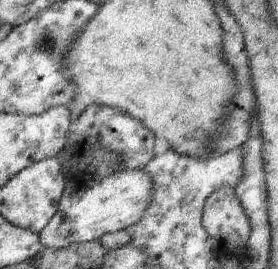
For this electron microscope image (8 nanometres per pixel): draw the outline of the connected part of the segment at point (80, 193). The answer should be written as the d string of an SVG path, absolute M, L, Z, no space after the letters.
M143 170L124 171L110 177L94 177L87 172L78 177L71 176L67 190L60 201L59 214L39 234L46 248L64 249L76 243L101 240L106 233L129 230L134 223L143 219L144 211L151 206L154 185L151 177Z

